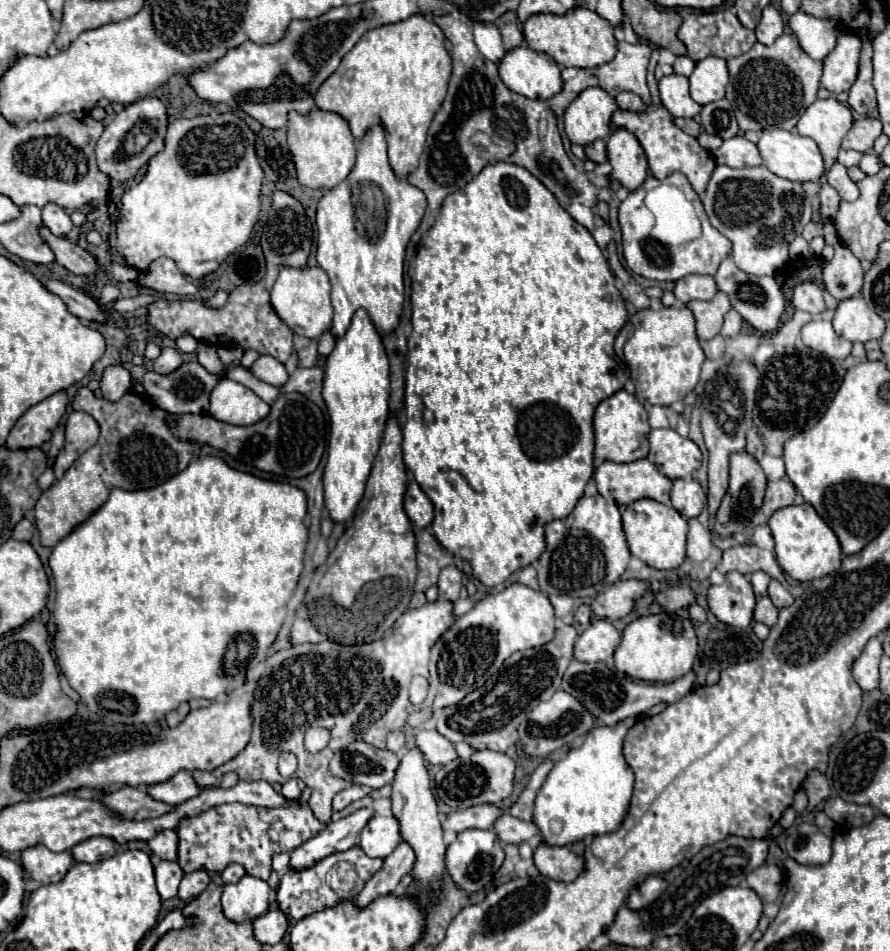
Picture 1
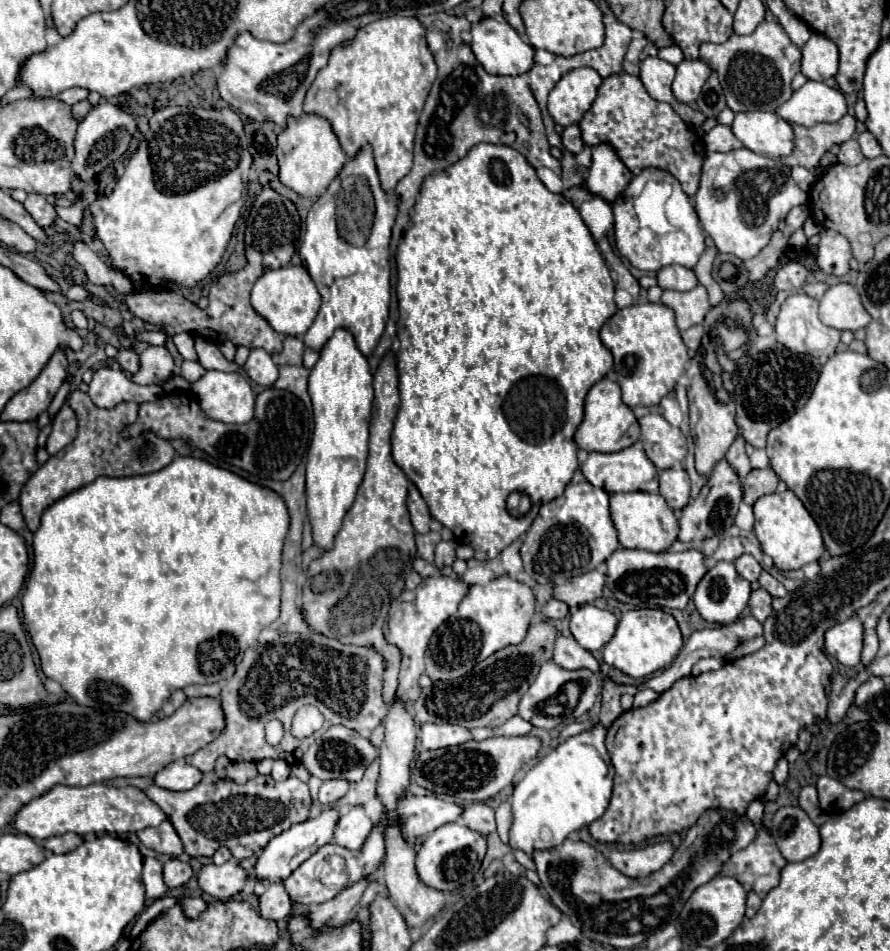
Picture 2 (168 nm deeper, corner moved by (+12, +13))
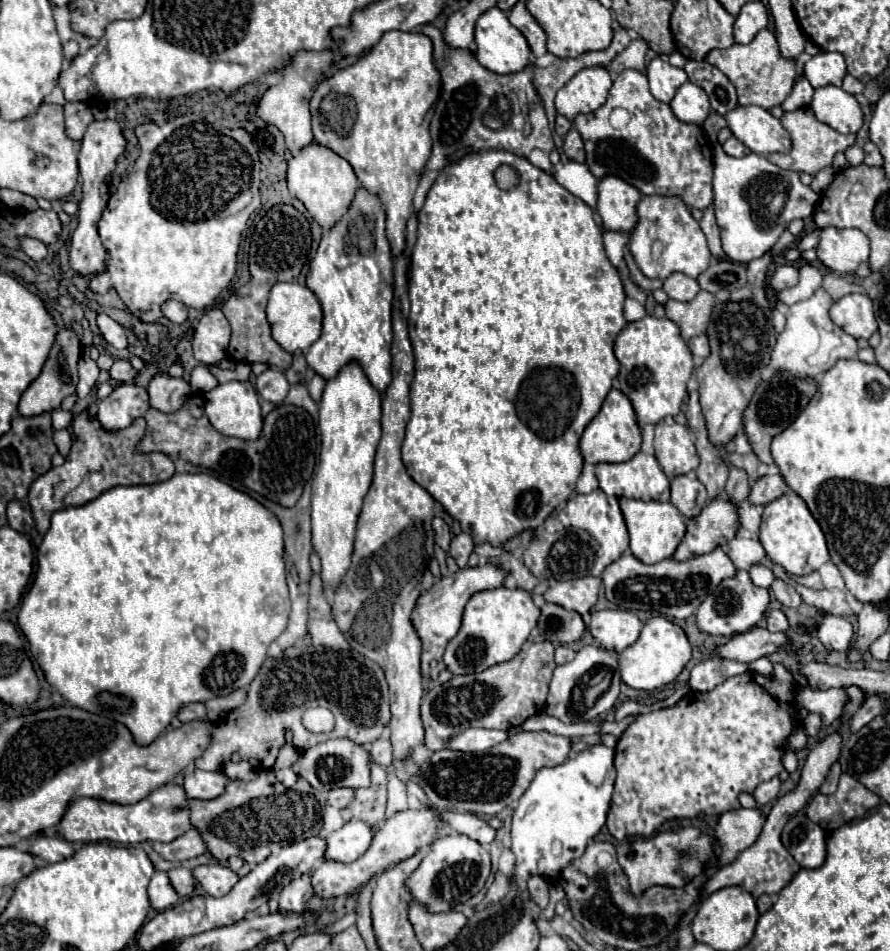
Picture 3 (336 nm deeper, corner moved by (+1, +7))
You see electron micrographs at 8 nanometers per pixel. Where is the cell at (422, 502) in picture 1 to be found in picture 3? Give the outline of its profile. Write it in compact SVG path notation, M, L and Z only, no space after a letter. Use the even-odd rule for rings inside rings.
M437 515L433 521L433 529L435 529L435 543L443 549L449 551L449 543L451 543L451 531L447 527L447 523Z

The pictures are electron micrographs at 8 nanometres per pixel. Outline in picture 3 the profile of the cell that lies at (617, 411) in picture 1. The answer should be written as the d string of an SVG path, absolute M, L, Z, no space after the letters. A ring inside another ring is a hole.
M611 389L601 411L595 415L595 419L585 427L581 441L579 441L579 449L581 455L585 459L585 463L621 463L631 459L641 447L641 431L639 425L635 421L635 411L631 401L619 391L619 389Z

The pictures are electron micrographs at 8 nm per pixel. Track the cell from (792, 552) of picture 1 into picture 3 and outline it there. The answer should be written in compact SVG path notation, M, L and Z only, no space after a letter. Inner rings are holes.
M787 493L765 505L759 529L759 541L767 553L767 557L781 565L791 575L807 575L817 571L823 563L829 561L829 551L825 543L825 535L819 523L809 513L807 505L797 493Z

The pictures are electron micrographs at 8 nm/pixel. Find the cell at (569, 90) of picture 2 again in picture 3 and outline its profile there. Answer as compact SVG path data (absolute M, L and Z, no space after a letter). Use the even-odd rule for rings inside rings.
M587 67L557 93L555 107L567 119L599 109L611 89L611 75L605 67Z

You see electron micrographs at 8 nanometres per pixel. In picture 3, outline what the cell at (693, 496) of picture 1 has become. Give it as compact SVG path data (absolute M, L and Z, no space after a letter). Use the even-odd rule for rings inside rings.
M679 475L671 481L671 503L689 519L701 513L705 507L705 487L691 475Z

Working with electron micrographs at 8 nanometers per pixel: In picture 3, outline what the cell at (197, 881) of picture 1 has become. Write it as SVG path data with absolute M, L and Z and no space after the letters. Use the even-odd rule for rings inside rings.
M175 867L175 869L167 871L167 875L169 875L169 879L171 879L173 889L177 891L177 895L179 895L181 899L189 897L189 895L195 891L195 879L193 879L193 875L191 875L189 869Z

